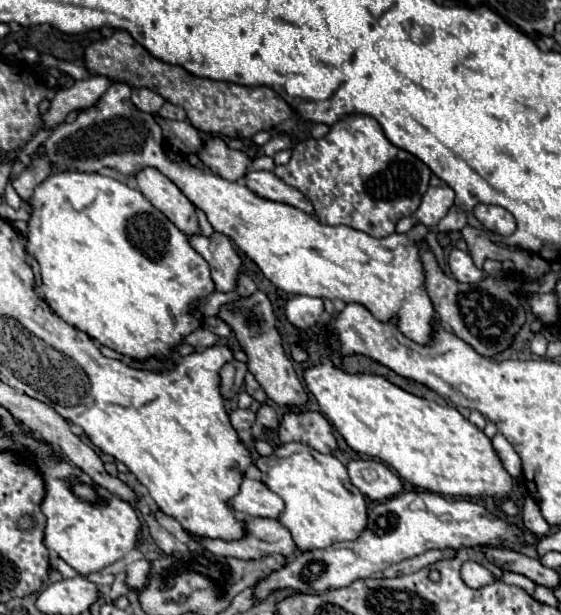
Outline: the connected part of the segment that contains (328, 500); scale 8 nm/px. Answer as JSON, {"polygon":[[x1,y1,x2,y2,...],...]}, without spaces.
{"polygon":[[290,442,274,446,274,454,258,456,254,464,262,472,260,480,284,500,286,506,278,520,290,530,298,550,306,552,328,548,342,540,356,540,366,528,368,514,364,496,352,486,344,464,332,454,322,454,310,446]]}

